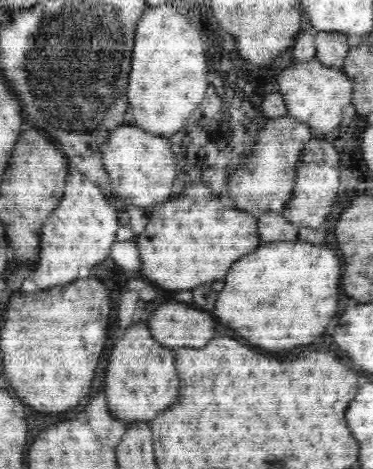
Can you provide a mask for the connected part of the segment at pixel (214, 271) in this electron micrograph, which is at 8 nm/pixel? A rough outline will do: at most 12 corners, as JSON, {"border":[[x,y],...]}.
{"border":[[195,183],[137,241],[143,275],[185,291],[261,243],[252,212]]}

